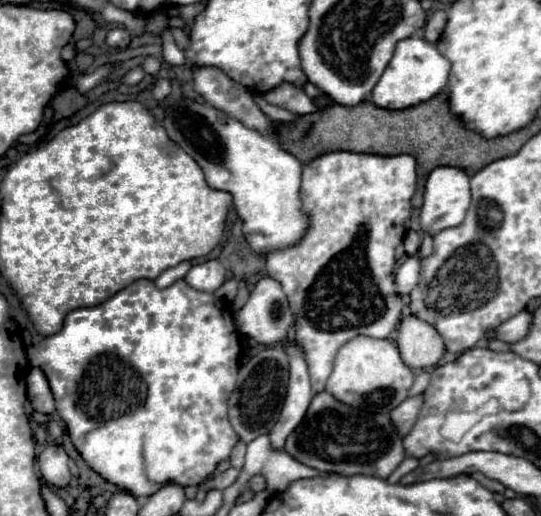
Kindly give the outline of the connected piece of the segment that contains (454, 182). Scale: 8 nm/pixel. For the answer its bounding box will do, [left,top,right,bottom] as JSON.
[420,166,470,234]

